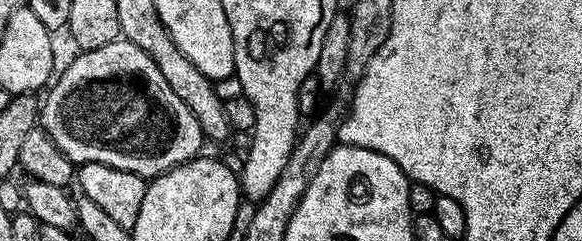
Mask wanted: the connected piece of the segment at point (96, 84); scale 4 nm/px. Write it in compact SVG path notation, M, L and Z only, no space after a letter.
M116 40L105 44L105 48L93 48L76 53L76 58L50 83L47 99L41 102L38 125L76 164L96 162L121 168L125 172L140 174L148 180L164 174L175 166L185 164L191 158L200 157L205 139L193 112L169 88L165 76L157 64L137 48L137 44Z

